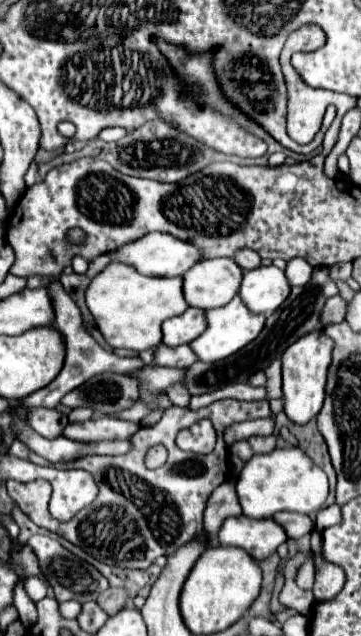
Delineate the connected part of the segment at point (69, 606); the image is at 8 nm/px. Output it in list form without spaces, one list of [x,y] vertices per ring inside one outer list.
[[[67,600],[67,602],[61,602],[59,604],[59,614],[63,618],[77,618],[79,610],[81,610],[81,604],[75,602],[75,600]]]

